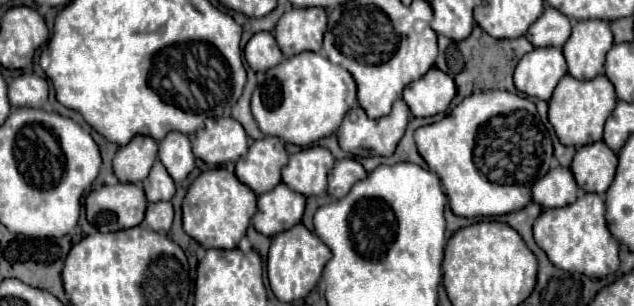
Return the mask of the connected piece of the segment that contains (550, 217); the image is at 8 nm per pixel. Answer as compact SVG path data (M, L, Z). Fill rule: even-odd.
M584 193L568 207L542 211L534 221L532 231L538 247L550 257L550 263L562 271L602 279L618 269L618 241L606 227L604 199L596 193Z

